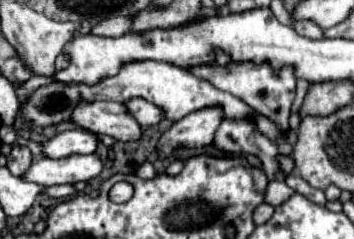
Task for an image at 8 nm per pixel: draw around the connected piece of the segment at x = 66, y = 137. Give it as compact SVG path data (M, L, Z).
M72 128L66 132L56 134L54 138L46 142L26 142L34 156L46 156L46 158L68 158L74 154L92 154L98 144L98 136L92 132L86 132L82 128Z

